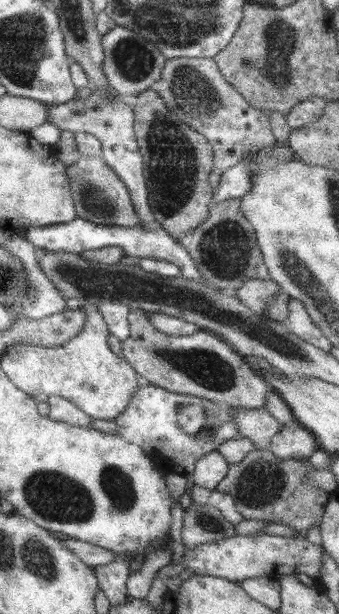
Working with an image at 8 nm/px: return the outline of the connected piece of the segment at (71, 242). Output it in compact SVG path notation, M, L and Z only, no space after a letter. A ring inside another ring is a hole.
M77 217L71 222L63 224L51 224L37 228L26 228L19 237L27 239L37 250L45 251L65 251L80 254L86 250L99 250L105 247L121 247L129 257L155 258L157 260L167 260L181 269L181 276L194 281L205 281L201 276L195 262L189 252L181 246L169 233L163 228L157 228L147 231L137 226L103 226L103 224L93 224L91 220L83 220Z

